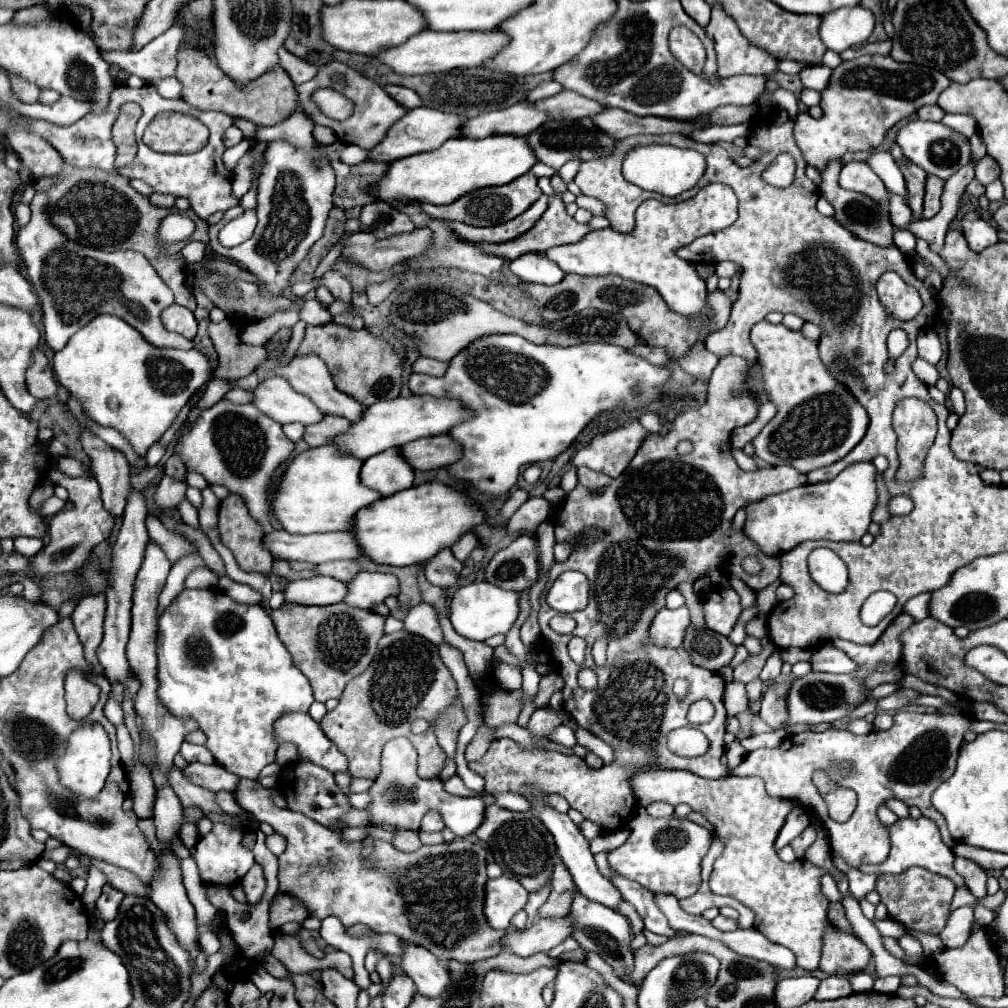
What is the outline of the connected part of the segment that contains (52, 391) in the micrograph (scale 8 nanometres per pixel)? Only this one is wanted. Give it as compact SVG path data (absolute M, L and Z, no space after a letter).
M40 347L34 349L30 371L26 371L26 383L28 383L28 391L36 399L50 399L50 397L56 399L58 397L58 385L54 379L54 371L50 367L46 353Z

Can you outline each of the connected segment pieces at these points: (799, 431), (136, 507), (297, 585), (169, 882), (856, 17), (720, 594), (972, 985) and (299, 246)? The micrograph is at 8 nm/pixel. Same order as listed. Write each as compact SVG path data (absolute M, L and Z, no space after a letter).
M760 321L752 329L752 343L758 349L766 395L778 407L772 421L752 441L756 455L768 465L790 465L800 473L846 457L864 437L868 415L852 393L830 377L818 355L818 341L804 337L802 331Z
M132 491L128 497L128 505L124 511L124 521L122 521L122 531L118 533L116 543L112 545L112 567L110 567L110 577L108 577L108 609L106 609L106 619L104 619L104 639L98 647L98 661L104 667L104 677L108 677L114 683L122 683L126 691L130 693L132 699L136 699L136 693L140 689L140 681L134 677L130 671L128 659L126 659L126 643L128 643L128 633L130 633L130 609L132 609L132 593L134 593L134 579L140 571L140 565L144 561L144 551L146 545L150 543L150 537L146 533L144 521L148 515L148 507L140 491Z
M312 577L312 579L298 579L290 581L284 589L288 603L300 605L332 605L344 601L348 593L348 585L334 579L334 577Z
M172 853L168 855L162 855L160 857L160 869L156 871L152 883L150 883L150 895L152 895L152 901L156 903L156 907L164 913L166 917L166 923L170 927L170 931L176 935L178 943L190 953L190 961L192 961L192 969L196 967L196 955L200 951L200 945L198 945L198 923L196 923L196 911L194 911L194 905L190 903L190 899L186 897L186 889L184 889L184 883L182 883L182 871L180 871L180 861L178 857L174 857Z
M862 5L840 7L822 15L820 37L824 45L836 53L862 45L868 41L874 29L874 13Z
M714 587L710 591L710 595L704 599L706 625L716 633L730 635L740 613L742 613L740 597L734 589Z
M978 929L972 931L968 941L962 947L956 949L944 949L934 957L938 975L952 983L954 987L958 987L960 991L964 991L970 997L982 997L982 995L990 995L990 997L1002 997L1004 995L1004 969L1000 965L1000 955L994 947L992 935L986 929Z
M272 141L264 151L264 165L258 177L258 225L254 229L254 235L232 249L226 249L218 243L218 231L228 221L243 213L238 206L227 210L224 217L210 227L210 249L220 257L244 265L244 269L248 269L266 283L264 289L272 295L284 293L296 265L308 255L308 249L322 237L324 225L328 221L328 211L334 207L334 169L328 163L324 163L322 167L314 167L312 159L316 157L318 151L302 153L302 149L286 141Z

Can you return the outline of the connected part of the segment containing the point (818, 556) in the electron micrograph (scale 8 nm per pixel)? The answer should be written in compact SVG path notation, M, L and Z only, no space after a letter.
M814 549L808 557L809 573L826 591L842 593L848 585L848 569L838 555L830 549Z

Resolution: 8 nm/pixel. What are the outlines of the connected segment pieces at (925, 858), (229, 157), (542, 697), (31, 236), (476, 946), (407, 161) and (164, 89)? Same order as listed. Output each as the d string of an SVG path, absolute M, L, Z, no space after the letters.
M906 817L906 819L898 819L896 823L888 825L886 829L888 829L888 835L890 835L890 855L888 855L886 863L877 866L861 866L860 871L865 874L884 875L884 873L892 873L892 875L898 875L898 873L904 873L910 867L924 867L932 873L938 873L938 875L944 875L944 877L952 879L956 883L956 887L966 887L962 875L958 875L954 865L952 865L954 863L954 853L952 851L948 853L948 847L942 843L938 825L934 821L930 821L926 817L920 817L920 819Z
M242 139L238 145L226 149L226 153L224 153L224 157L222 157L222 159L224 159L224 165L232 171L232 169L236 167L238 159L240 159L248 149L250 149L250 141L248 141L248 139Z
M546 673L542 679L540 679L540 693L538 693L538 697L536 697L536 707L544 707L544 705L548 705L548 699L550 699L550 695L554 693L554 691L558 691L558 689L562 689L564 687L564 681L562 681L562 677L558 675L558 673Z
M36 193L32 201L32 221L20 227L16 245L20 259L26 267L28 279L32 281L36 295L42 305L44 337L46 343L60 351L68 339L92 321L96 315L112 313L122 317L128 325L138 329L150 345L170 347L170 349L192 349L192 341L178 333L170 333L162 327L160 313L174 303L174 295L168 285L158 277L152 265L136 251L104 253L90 247L80 247L68 241L60 229L56 229L46 217L46 195Z
M242 779L236 787L238 803L248 813L252 813L254 819L270 823L276 833L286 837L286 851L278 857L278 891L296 897L308 909L310 917L324 919L334 915L346 927L362 923L376 933L394 933L400 939L418 943L430 949L438 959L458 959L462 963L496 957L502 951L500 939L506 937L506 933L516 931L514 925L510 925L508 929L490 929L490 925L486 925L486 915L482 915L484 887L488 881L486 851L482 849L482 845L456 837L456 841L452 843L422 845L414 853L402 853L386 841L372 839L374 851L368 857L362 857L362 841L346 841L342 833L330 831L316 821L304 817L302 813L278 809L270 801L270 795L272 789L264 789L250 779Z
M490 135L484 139L458 137L446 141L440 149L392 161L384 179L380 179L372 187L372 193L394 207L402 207L404 203L412 201L448 205L450 201L456 201L464 193L470 193L474 189L506 185L516 177L528 173L536 163L538 157L534 149L530 149L526 137L520 135Z
M164 77L164 79L156 79L156 81L148 81L148 83L152 83L158 89L158 93L166 99L176 99L182 93L182 85L178 83L176 77Z

